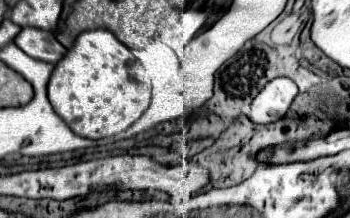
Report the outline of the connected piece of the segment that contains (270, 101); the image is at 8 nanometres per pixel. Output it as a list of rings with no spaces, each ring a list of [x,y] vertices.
[[[289,78],[271,80],[251,102],[251,112],[249,112],[251,122],[269,124],[283,118],[297,92],[299,92],[297,86]]]

